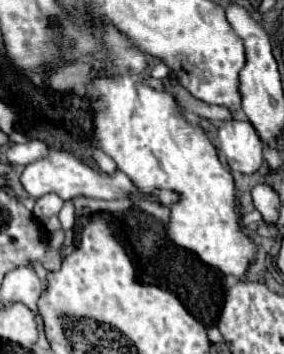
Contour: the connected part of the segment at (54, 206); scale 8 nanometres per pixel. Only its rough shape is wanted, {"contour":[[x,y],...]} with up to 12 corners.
{"contour":[[45,194],[37,200],[33,214],[47,222],[59,214],[63,200]]}

